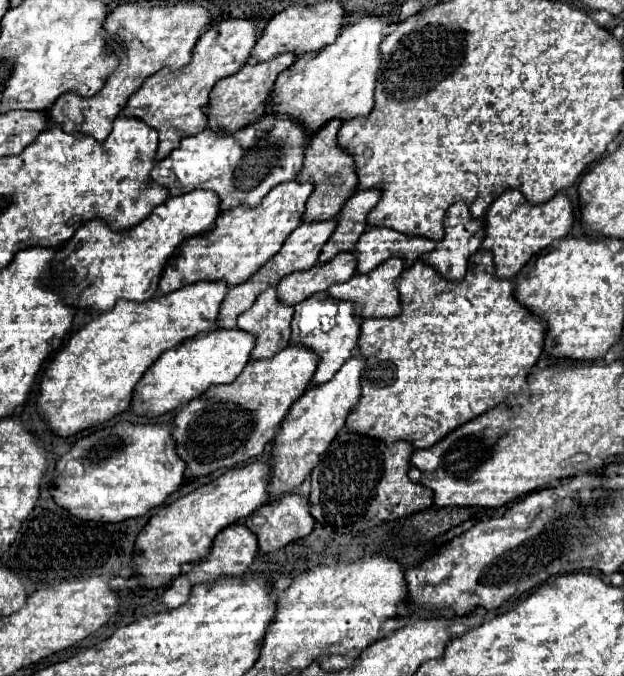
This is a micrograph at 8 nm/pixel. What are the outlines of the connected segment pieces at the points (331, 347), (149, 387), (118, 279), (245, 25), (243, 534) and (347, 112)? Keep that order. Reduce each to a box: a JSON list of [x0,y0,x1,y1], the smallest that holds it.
[[292,301,362,383],[132,327,256,417],[54,189,220,311],[122,19,260,161],[182,523,258,583],[266,15,390,133]]

